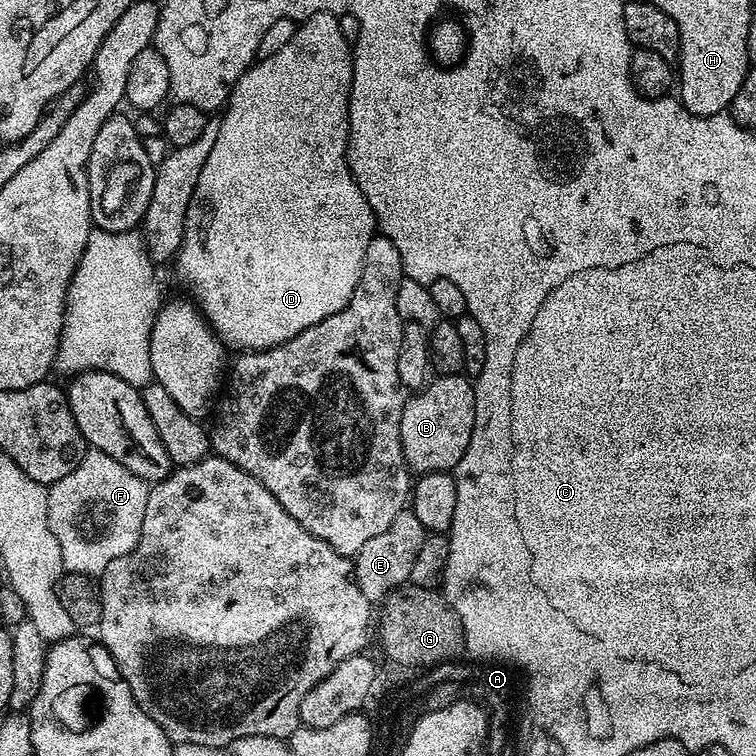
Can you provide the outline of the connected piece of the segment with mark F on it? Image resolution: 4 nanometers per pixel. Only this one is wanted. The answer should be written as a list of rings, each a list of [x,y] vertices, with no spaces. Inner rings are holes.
[[[93,447],[70,474],[49,485],[47,521],[62,552],[65,571],[100,576],[110,562],[129,553],[141,536],[148,490],[147,481]]]

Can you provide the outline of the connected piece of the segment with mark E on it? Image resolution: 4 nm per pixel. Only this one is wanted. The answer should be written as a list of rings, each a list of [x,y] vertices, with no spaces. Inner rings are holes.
[[[405,510],[399,512],[394,522],[390,522],[390,526],[382,530],[382,534],[370,538],[370,542],[366,542],[366,546],[356,552],[354,571],[358,590],[362,590],[369,604],[379,605],[395,588],[409,583],[410,570],[414,570],[414,558],[418,558],[418,550],[422,550],[425,535],[422,522],[418,522],[412,511]]]

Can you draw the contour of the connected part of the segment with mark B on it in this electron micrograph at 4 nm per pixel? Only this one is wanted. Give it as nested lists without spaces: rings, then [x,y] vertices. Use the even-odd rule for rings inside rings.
[[[437,375],[422,391],[409,395],[402,410],[402,450],[413,473],[455,470],[474,430],[476,389],[467,375]]]

